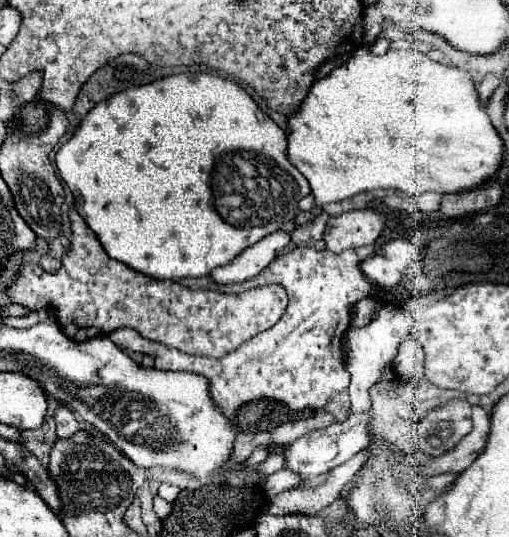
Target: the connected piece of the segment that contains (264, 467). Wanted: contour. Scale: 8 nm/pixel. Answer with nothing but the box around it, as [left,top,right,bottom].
[258,454,285,478]

